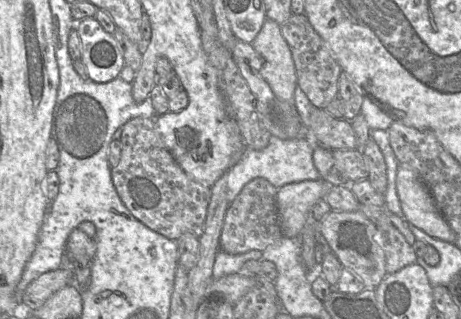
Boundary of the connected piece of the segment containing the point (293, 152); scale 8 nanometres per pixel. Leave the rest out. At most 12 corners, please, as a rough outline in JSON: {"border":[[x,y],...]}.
{"border":[[272,135],[227,170],[228,202],[255,178],[277,189],[320,179],[312,137]]}

